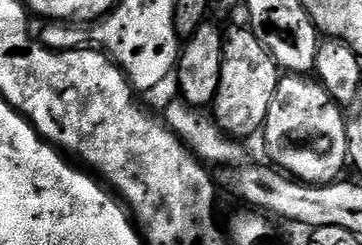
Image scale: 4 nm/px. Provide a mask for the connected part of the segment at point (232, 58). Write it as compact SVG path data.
M247 26L225 30L223 42L218 89L210 104L210 114L225 135L230 135L237 141L244 141L247 135L252 135L255 131L257 134L263 128L282 72L262 45L262 41L258 41L256 34Z

